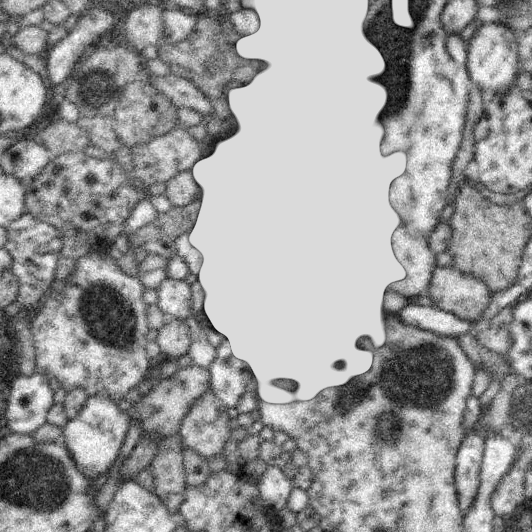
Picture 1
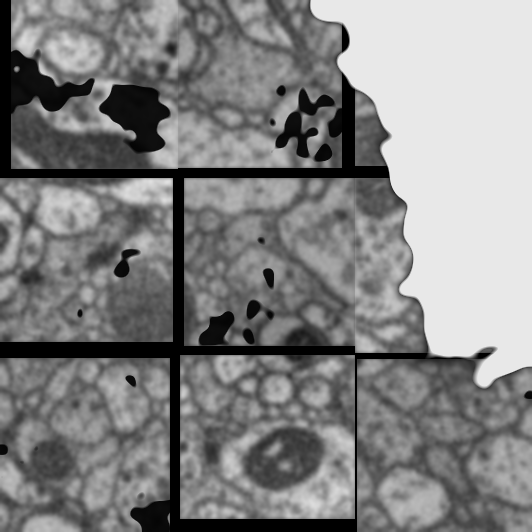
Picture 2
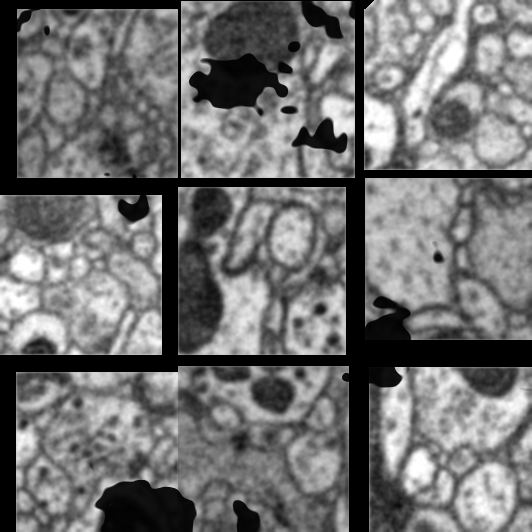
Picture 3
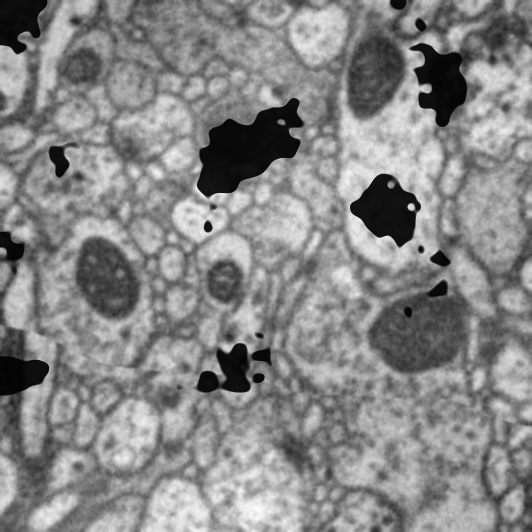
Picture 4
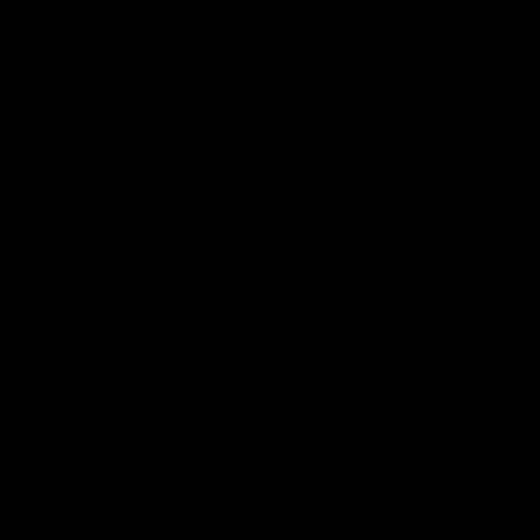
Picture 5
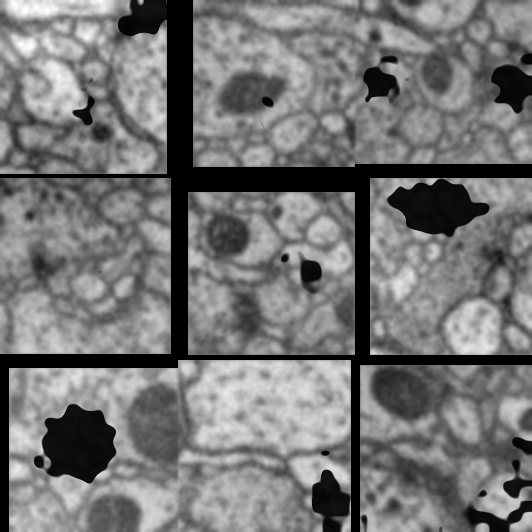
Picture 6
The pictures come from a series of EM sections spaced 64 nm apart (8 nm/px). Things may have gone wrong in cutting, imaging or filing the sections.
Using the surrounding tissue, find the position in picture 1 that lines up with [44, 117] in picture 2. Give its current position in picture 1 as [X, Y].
[423, 26]

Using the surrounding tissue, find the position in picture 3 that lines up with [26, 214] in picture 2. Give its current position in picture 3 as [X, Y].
[302, 422]

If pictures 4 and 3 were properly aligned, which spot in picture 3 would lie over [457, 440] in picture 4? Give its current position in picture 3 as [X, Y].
[272, 139]

